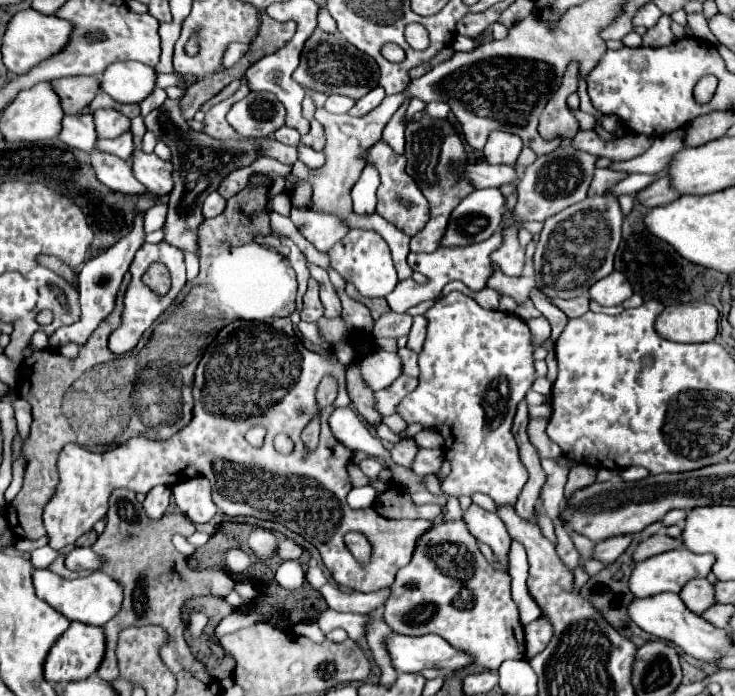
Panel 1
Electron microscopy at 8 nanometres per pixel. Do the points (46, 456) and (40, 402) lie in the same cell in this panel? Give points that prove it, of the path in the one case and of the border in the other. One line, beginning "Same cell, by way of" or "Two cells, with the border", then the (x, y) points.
Same cell, by way of (35, 430)

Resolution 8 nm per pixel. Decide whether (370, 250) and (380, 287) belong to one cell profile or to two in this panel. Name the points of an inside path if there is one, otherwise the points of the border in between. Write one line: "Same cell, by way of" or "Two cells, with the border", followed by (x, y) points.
Same cell, by way of (379, 269)

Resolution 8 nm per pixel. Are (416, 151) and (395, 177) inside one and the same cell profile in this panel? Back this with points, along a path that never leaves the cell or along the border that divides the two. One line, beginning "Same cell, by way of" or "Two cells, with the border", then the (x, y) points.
Two cells, with the border (404, 154), (406, 157), (406, 172), (417, 182), (421, 193), (425, 195), (430, 205), (430, 219), (423, 229), (412, 238)

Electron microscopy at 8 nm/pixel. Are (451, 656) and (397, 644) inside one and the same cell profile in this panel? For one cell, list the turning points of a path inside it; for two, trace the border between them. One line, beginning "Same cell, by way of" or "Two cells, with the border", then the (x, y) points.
Same cell, by way of (423, 652)

